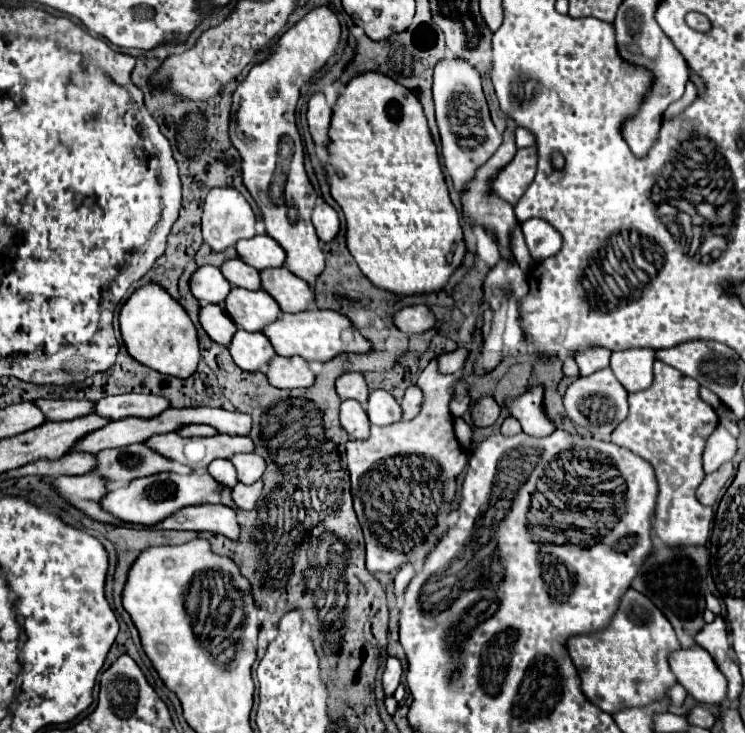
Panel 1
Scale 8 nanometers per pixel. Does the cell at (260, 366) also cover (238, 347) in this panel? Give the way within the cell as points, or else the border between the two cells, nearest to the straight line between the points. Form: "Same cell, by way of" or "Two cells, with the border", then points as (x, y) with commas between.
Same cell, by way of (249, 354)

